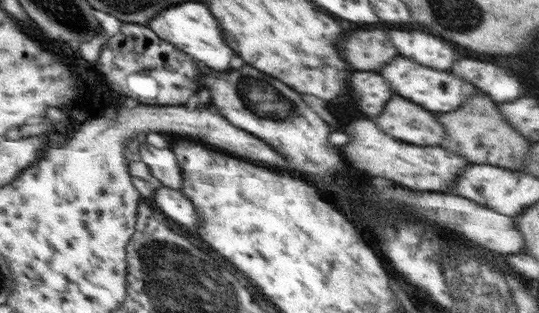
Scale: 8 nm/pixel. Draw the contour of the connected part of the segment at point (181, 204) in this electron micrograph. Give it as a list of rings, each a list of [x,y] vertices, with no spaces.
[[[162,186],[151,199],[167,217],[176,220],[178,224],[188,226],[190,230],[198,228],[200,217],[196,213],[196,207],[182,191],[170,190],[170,188]]]

